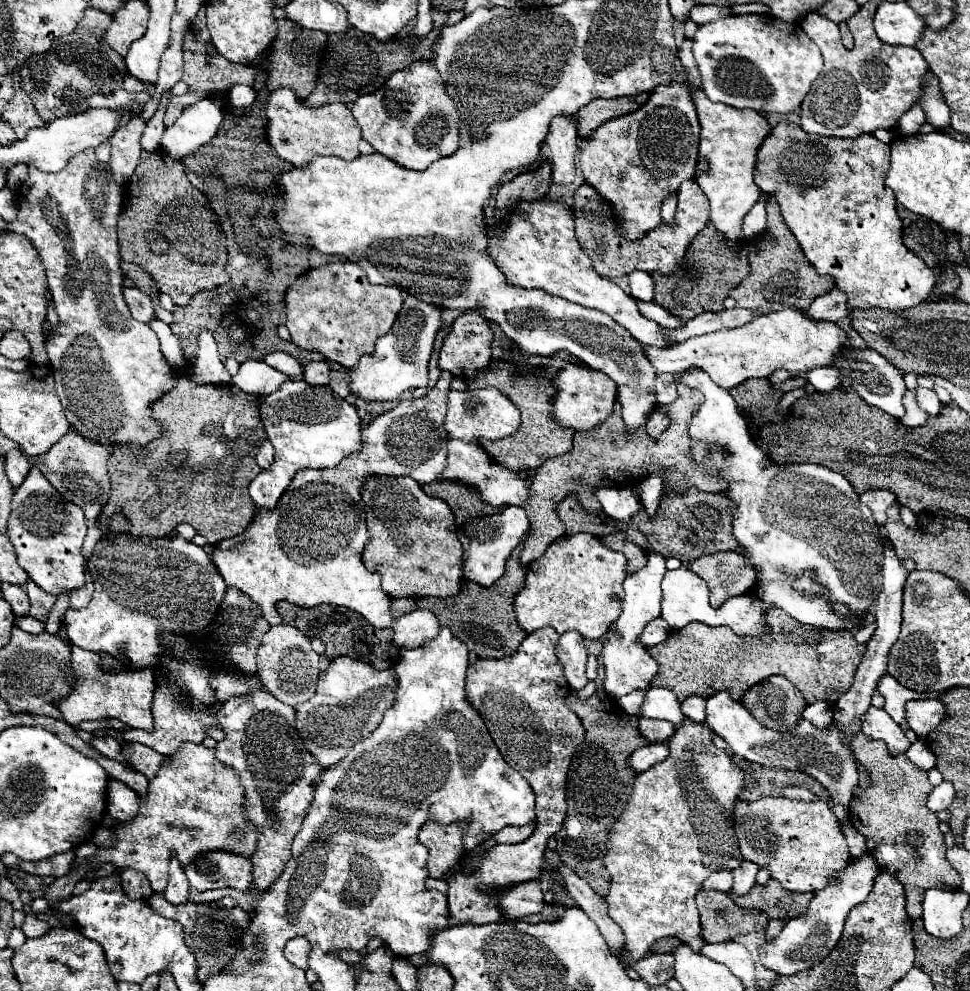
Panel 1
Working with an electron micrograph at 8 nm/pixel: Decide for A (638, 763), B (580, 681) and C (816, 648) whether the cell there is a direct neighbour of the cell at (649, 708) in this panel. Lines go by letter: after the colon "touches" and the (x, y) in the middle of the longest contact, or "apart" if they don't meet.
A: apart
B: apart
C: touches (669, 689)

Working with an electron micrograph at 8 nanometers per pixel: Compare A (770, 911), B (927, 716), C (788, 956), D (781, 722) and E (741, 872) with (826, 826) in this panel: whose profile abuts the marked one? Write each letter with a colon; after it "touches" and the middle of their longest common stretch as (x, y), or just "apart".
A: touches (788, 889)
B: apart
C: touches (834, 878)
D: apart
E: touches (752, 862)

